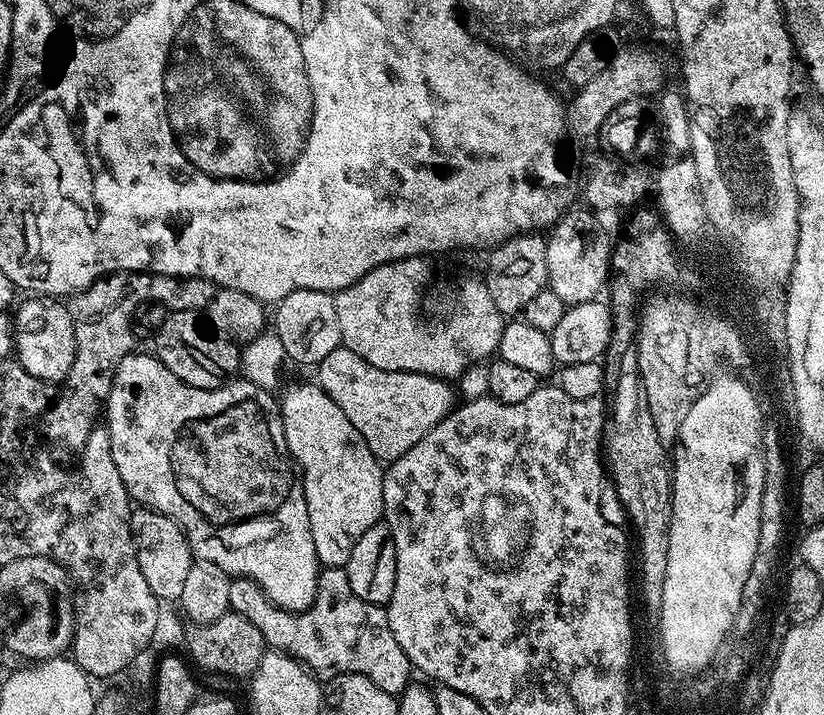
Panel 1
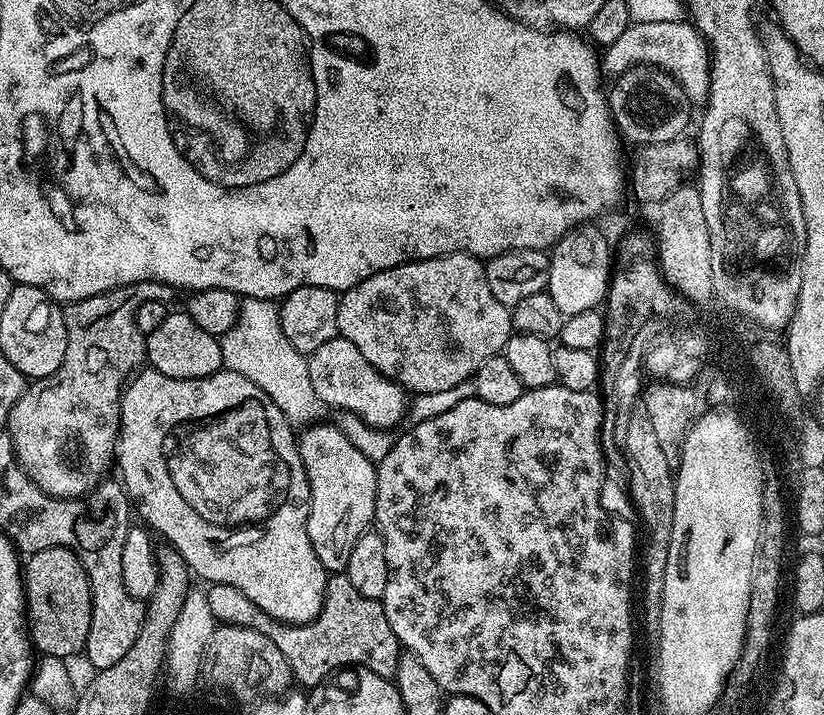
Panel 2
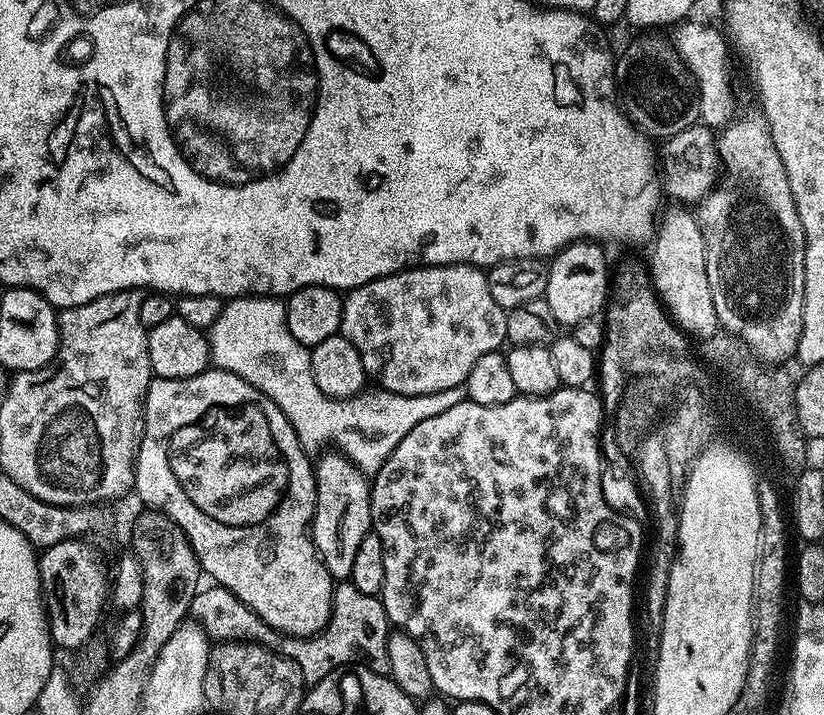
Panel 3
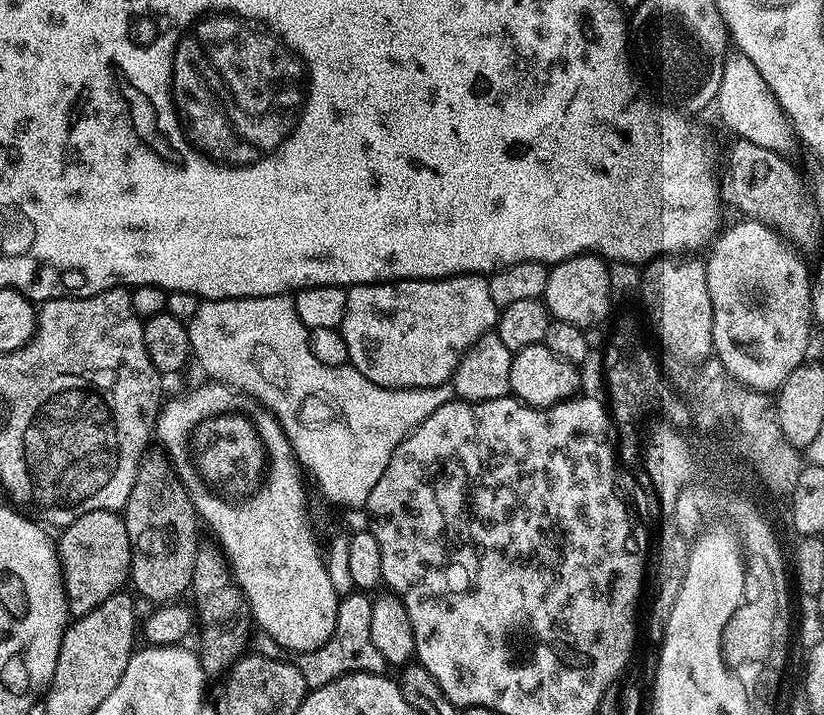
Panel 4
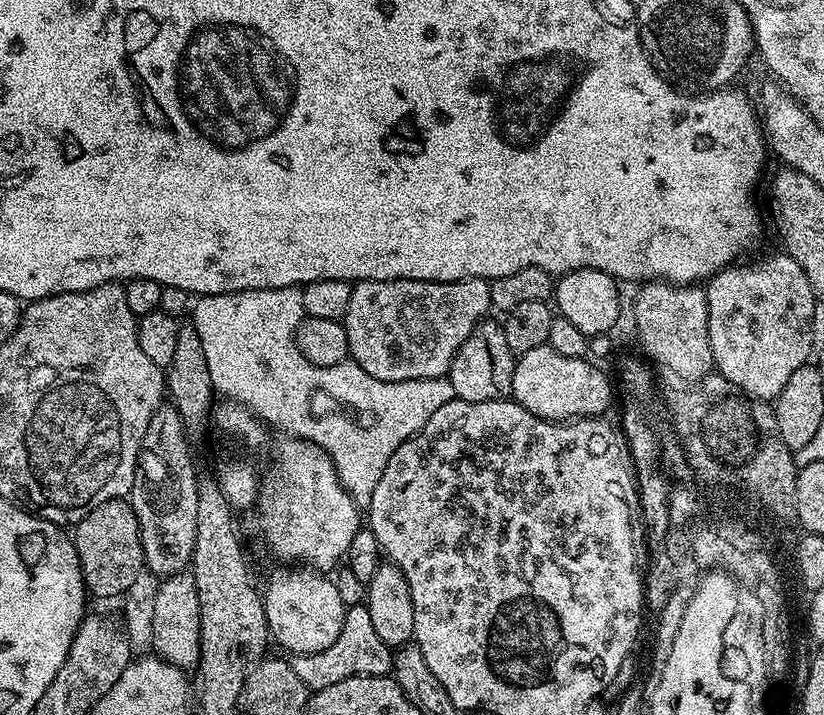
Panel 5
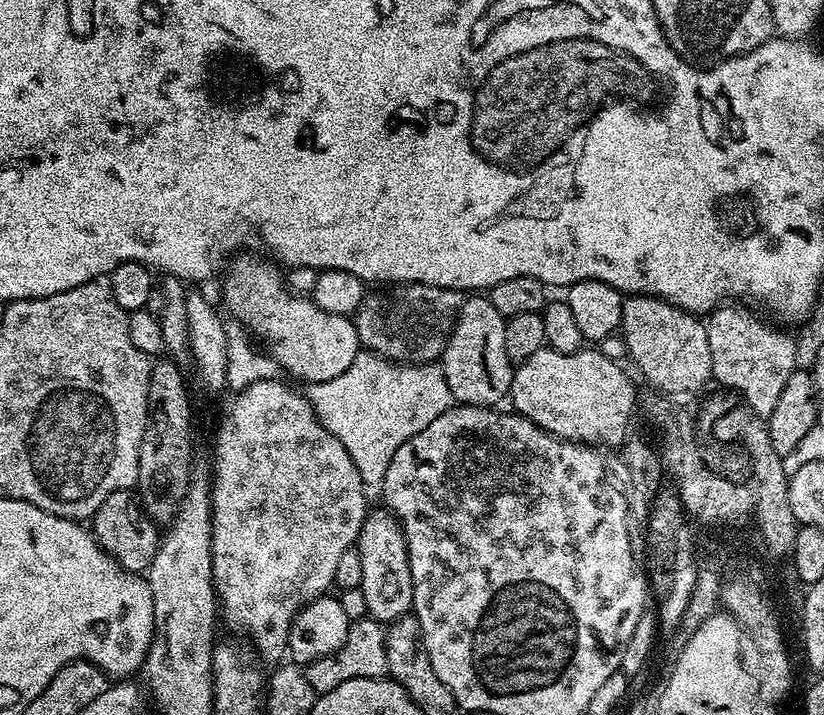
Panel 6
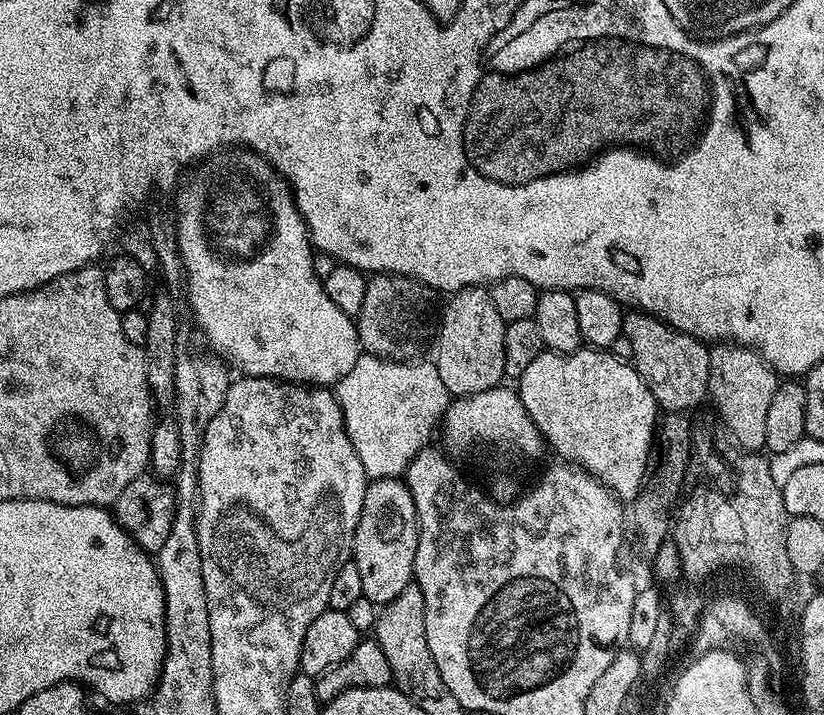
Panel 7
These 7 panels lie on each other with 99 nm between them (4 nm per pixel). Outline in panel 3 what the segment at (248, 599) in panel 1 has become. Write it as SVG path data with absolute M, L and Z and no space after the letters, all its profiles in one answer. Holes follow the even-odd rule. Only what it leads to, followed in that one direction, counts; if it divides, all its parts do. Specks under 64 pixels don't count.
M340 582L332 590L332 613L328 624L314 636L286 636L274 634L272 627L254 610L246 606L230 590L219 586L201 587L192 600L190 609L191 619L208 635L212 642L247 642L260 644L263 648L270 648L279 656L292 660L302 670L305 685L311 686L322 682L326 674L362 664L365 668L374 670L383 676L390 670L390 658L386 654L386 642L390 625L388 615L384 609L384 602L379 596L362 594L358 586L350 582Z

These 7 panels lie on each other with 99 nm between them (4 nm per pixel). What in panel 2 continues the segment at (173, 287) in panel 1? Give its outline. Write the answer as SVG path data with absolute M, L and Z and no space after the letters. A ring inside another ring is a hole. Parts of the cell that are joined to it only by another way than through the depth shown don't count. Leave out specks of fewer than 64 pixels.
M145 280L143 284L128 284L125 288L115 288L109 292L103 292L97 296L91 296L85 300L73 300L64 308L64 321L68 331L66 342L66 358L62 358L62 366L54 374L50 374L44 380L33 380L24 389L24 393L14 402L14 406L8 415L8 433L12 439L12 449L16 451L16 463L24 469L24 473L38 485L47 496L58 496L62 500L71 500L87 496L101 480L109 475L108 467L111 469L116 455L116 434L120 431L120 396L124 392L124 386L130 377L145 363L146 360L146 338L138 330L134 322L134 314L138 306L147 300L171 301L174 289L169 284L159 284L153 280Z

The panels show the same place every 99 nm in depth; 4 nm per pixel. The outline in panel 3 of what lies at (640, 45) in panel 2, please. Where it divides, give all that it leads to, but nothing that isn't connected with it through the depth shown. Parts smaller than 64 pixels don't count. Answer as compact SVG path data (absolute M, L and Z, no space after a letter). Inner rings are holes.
M689 22L679 23L676 27L676 44L674 40L674 48L680 51L682 59L688 63L690 71L696 75L694 80L695 87L700 90L700 120L707 124L713 130L723 129L725 126L733 123L736 112L736 92L732 89L732 72L728 69L728 48L730 52L730 44L726 39L725 33L720 32L716 28L711 28L708 24L688 24Z

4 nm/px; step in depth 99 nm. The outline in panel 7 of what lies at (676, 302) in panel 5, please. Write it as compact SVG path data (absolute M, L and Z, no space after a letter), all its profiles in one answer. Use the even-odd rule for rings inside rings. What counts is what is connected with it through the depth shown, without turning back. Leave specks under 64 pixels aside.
M639 310L625 311L622 335L630 338L632 367L636 369L642 382L646 382L650 394L654 394L657 405L663 411L665 408L665 413L684 414L688 412L687 408L699 409L709 399L710 358L709 345L705 341Z

